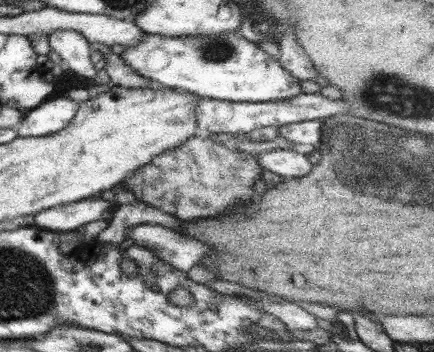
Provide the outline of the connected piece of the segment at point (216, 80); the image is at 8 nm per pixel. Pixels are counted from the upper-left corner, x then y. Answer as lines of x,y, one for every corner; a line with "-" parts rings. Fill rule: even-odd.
224,32
220,36
160,36
144,33
136,47
126,47
121,58
136,73
157,85
179,89
200,96
228,102
278,102
290,100
302,93
301,80
280,66
279,60
268,56
256,43
250,42
239,32

